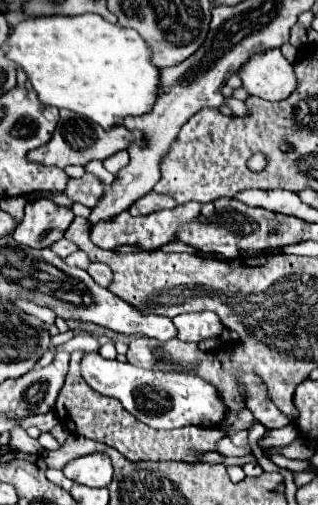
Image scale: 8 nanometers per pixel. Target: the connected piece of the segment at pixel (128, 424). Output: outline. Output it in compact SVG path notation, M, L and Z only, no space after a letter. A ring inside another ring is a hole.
M81 352L71 354L69 372L61 394L57 396L55 414L59 422L73 434L81 434L85 438L103 442L107 446L117 448L125 458L133 462L139 460L179 460L179 462L197 462L197 452L215 450L215 442L225 436L223 428L199 428L199 426L185 426L177 430L155 430L139 422L133 414L129 414L123 404L115 398L103 396L91 386L85 384L79 372L79 358Z

